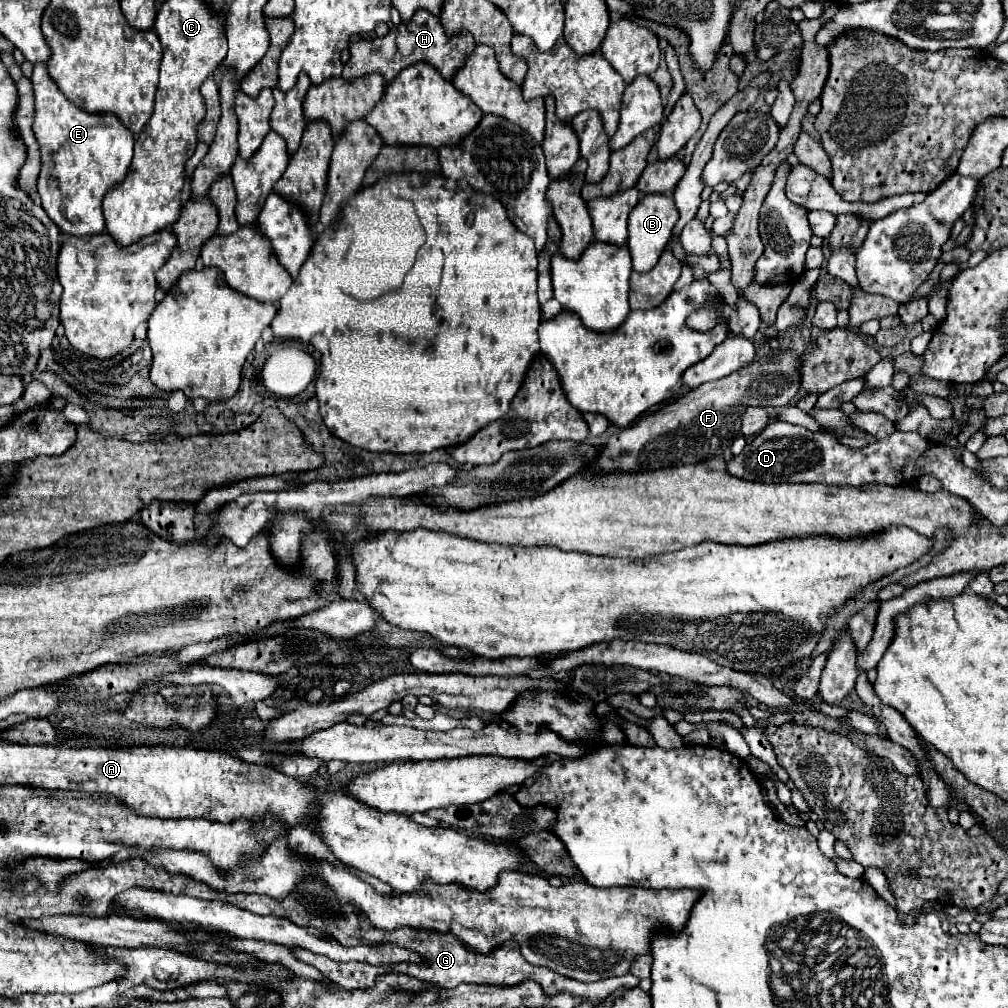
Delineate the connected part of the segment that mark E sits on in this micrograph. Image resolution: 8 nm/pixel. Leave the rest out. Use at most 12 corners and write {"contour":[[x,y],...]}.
{"contour":[[31,74],[39,200],[71,236],[105,230],[101,202],[133,158],[115,114]]}

